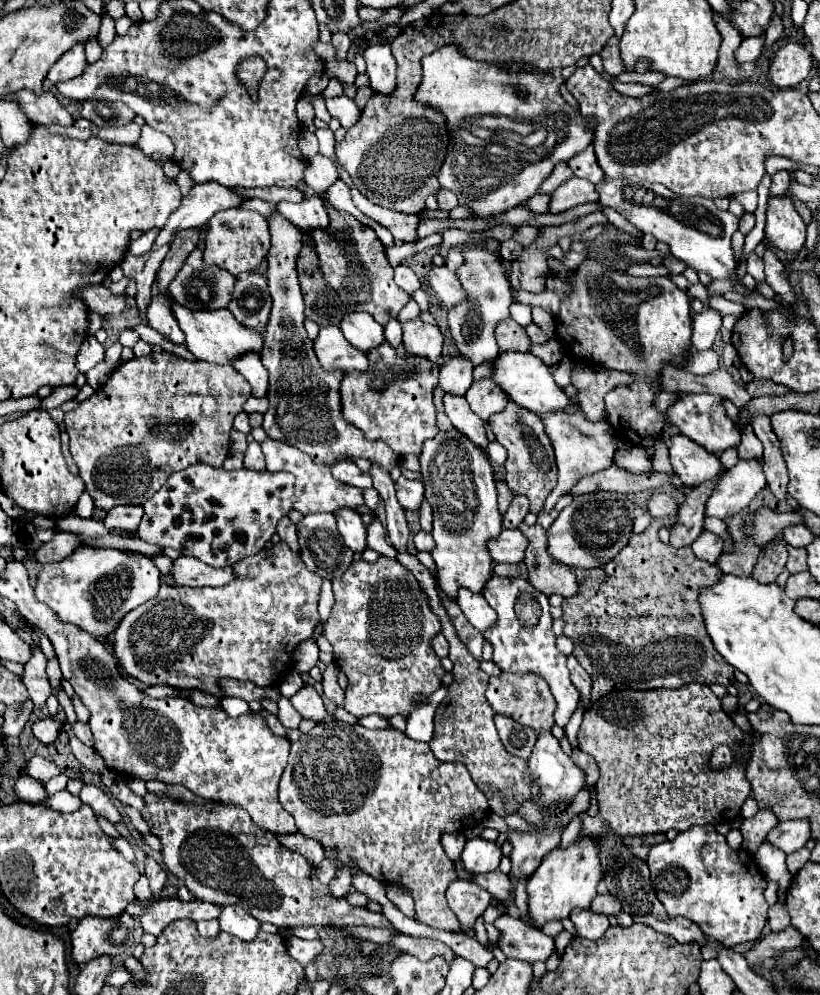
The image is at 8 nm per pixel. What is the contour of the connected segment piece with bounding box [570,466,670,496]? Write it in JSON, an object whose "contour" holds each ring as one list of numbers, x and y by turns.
{"contour":[[610,466,602,472,592,474,592,476,584,476,570,490,570,494,580,496,580,494,590,494,590,492,600,492,600,490,628,494,628,492,642,492,642,490,650,490,650,488,660,488,668,482,670,482,670,478,666,474,660,474,660,472,652,472,648,476,632,476,626,470]]}

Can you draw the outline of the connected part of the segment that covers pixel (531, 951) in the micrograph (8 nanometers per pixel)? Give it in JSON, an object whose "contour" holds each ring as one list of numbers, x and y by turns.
{"contour":[[502,914,494,922,496,930,500,932,498,946,506,954,506,958,522,960,522,962,546,962,554,952,554,940,544,932,530,928,526,922,522,924,520,918,512,918]]}

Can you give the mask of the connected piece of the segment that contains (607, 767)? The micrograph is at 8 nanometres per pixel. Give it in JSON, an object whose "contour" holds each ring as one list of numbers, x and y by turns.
{"contour":[[688,684,676,690,624,690,608,692,584,712,578,730,580,750,598,764,600,778,596,782,598,812,618,836,658,834,670,828,682,832,694,824,730,824,740,818,740,806,750,796,750,784,742,766,710,770,708,760,716,746,738,746,748,738,732,718,722,710,720,698,704,684]]}

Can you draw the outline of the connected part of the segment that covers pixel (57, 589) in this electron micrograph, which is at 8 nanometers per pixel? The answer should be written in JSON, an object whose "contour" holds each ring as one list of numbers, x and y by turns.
{"contour":[[78,548,60,564,46,564,36,576,34,596,46,604,58,620,78,626,80,630,106,644,118,628,122,616,154,598,160,590,160,572,146,556,128,556,116,548]]}

